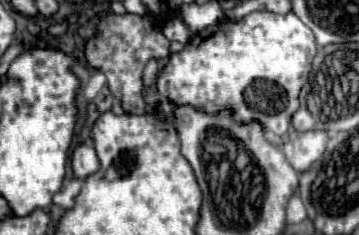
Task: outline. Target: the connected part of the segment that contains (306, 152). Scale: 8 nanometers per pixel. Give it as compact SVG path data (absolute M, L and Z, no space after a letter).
M310 130L288 140L282 148L290 166L294 166L296 172L306 172L322 156L326 140L328 140L326 130Z

